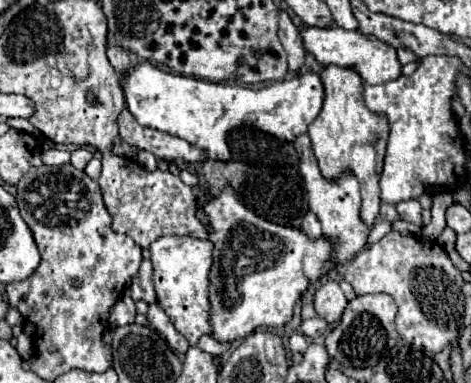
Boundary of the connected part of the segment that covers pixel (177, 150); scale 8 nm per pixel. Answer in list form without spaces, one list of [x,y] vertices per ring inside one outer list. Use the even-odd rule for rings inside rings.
[[[123,110],[123,114],[119,116],[119,134],[127,144],[139,150],[147,150],[163,160],[174,161],[181,158],[187,162],[199,162],[199,164],[207,160],[205,150],[191,146],[189,142],[177,136],[171,136],[167,132],[141,126],[129,110]]]

